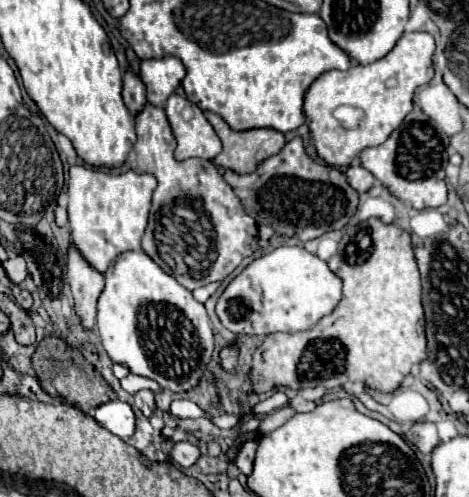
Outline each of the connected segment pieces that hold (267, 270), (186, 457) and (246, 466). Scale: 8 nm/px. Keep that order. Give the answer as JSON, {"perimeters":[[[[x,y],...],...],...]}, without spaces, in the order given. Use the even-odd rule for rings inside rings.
{"perimeters":[[[[282,245],[260,259],[252,261],[238,277],[232,279],[232,283],[224,289],[216,303],[216,313],[226,329],[230,329],[236,335],[268,335],[276,331],[296,333],[310,329],[320,321],[324,315],[332,313],[332,309],[338,305],[342,297],[342,279],[328,267],[326,261],[322,261],[318,255],[306,251],[304,247],[288,247]]],[[[182,441],[182,443],[176,443],[172,447],[170,457],[180,467],[192,467],[200,459],[200,449],[198,449],[198,445],[194,445],[190,441]]],[[[250,439],[250,441],[246,441],[246,443],[240,447],[238,457],[236,457],[236,465],[238,465],[238,469],[240,469],[244,475],[248,475],[248,473],[252,471],[254,455],[256,455],[256,441]]]]}

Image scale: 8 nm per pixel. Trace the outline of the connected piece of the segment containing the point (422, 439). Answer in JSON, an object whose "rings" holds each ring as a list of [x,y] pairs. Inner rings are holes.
{"rings":[[[420,421],[414,423],[408,431],[406,431],[406,441],[412,443],[414,447],[418,447],[424,455],[432,453],[432,449],[440,443],[440,437],[436,433],[436,425],[430,421]]]}

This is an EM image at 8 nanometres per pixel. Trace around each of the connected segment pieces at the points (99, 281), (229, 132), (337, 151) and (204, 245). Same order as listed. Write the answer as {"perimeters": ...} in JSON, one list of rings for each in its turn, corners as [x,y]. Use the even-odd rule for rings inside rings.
{"perimeters":[[[[72,241],[68,245],[66,267],[68,267],[66,277],[70,283],[72,295],[74,295],[76,313],[80,315],[84,327],[94,327],[94,323],[96,323],[96,301],[104,289],[104,277],[98,269],[94,269],[84,259],[84,255],[78,251],[78,247]]],[[[204,111],[204,115],[224,143],[224,149],[214,157],[214,163],[220,167],[230,167],[240,175],[252,171],[260,161],[276,155],[286,143],[284,135],[276,129],[234,131],[220,115],[212,111]]],[[[412,31],[404,33],[396,47],[382,59],[370,65],[352,65],[346,71],[326,71],[320,75],[308,89],[304,97],[304,115],[310,119],[308,127],[316,145],[318,155],[332,167],[348,167],[352,159],[366,147],[376,147],[384,143],[390,133],[404,121],[404,117],[412,111],[414,91],[420,85],[426,85],[434,77],[432,55],[434,55],[434,37],[426,31]]],[[[146,103],[144,109],[136,115],[136,133],[138,133],[138,139],[134,143],[136,171],[140,171],[140,173],[150,171],[158,179],[158,187],[152,197],[148,227],[142,237],[142,249],[168,275],[172,275],[180,285],[184,285],[190,291],[194,291],[196,287],[202,287],[206,283],[228,277],[248,255],[252,255],[258,249],[256,219],[246,213],[238,195],[226,183],[226,179],[220,175],[218,167],[212,161],[206,161],[206,159],[176,161],[174,159],[176,139],[174,139],[172,127],[168,123],[166,111],[162,107]],[[180,195],[200,197],[204,203],[204,209],[206,209],[212,225],[210,225],[210,233],[202,239],[202,243],[196,239],[194,239],[194,243],[186,243],[178,233],[170,231],[170,225],[162,225],[162,215],[158,215],[160,209],[164,205],[172,205],[174,199]]]]}

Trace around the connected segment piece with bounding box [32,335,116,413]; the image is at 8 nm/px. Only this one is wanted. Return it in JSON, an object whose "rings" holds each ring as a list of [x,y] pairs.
{"rings":[[[56,335],[44,337],[38,343],[36,353],[32,355],[32,367],[36,371],[38,383],[40,387],[50,393],[50,397],[74,405],[78,409],[82,409],[84,413],[88,413],[92,407],[98,407],[106,401],[116,399],[116,393],[112,391],[112,387],[104,381],[104,377],[96,371],[96,367],[84,359],[84,355],[80,355],[78,351],[74,351],[74,347],[70,347],[66,341],[62,341]]]}

